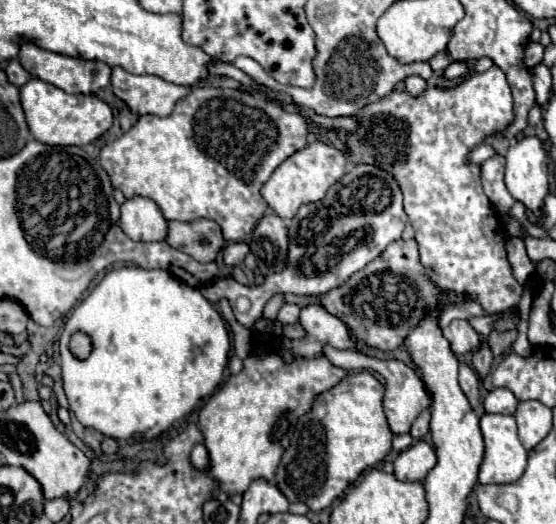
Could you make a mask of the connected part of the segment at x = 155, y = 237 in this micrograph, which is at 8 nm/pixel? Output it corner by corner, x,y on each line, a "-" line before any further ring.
144,197
124,201
120,227
132,241
164,241
168,235
168,221
160,207

